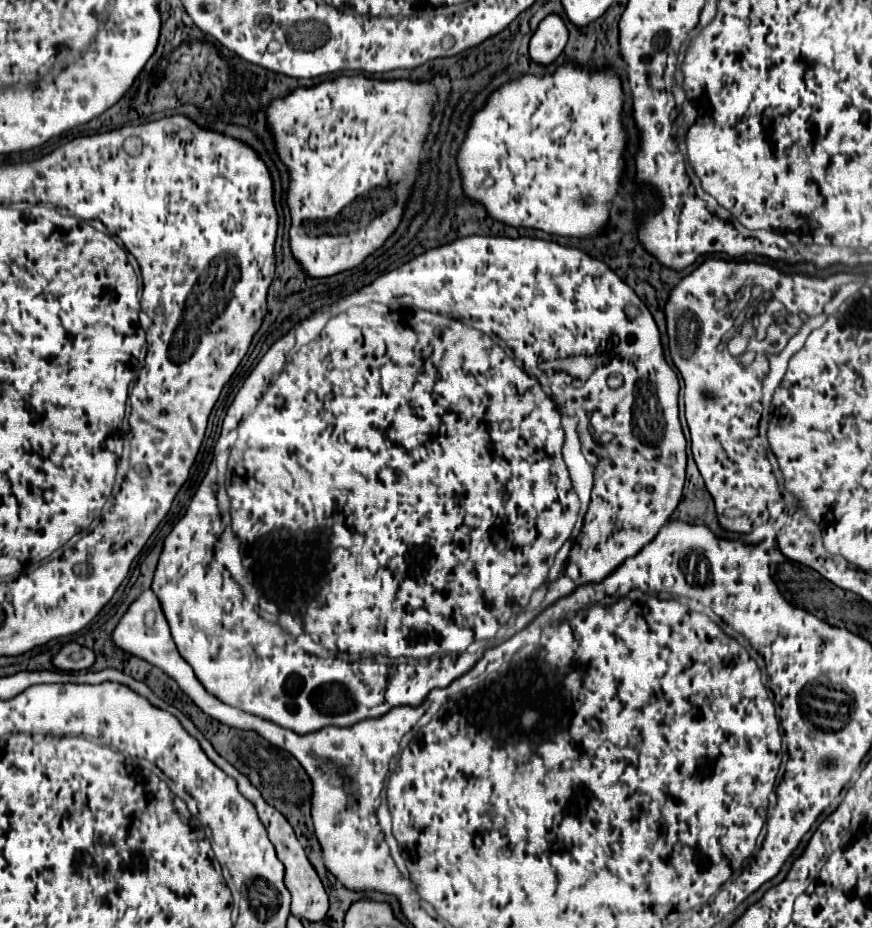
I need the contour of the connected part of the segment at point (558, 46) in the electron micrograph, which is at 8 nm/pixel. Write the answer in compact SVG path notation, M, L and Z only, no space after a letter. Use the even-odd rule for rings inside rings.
M548 14L536 28L530 40L530 56L538 64L554 62L564 50L568 40L568 28L558 14Z

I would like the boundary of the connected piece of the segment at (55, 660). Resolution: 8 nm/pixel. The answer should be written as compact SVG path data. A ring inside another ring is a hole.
M66 644L60 648L58 654L52 656L52 666L64 672L86 670L94 664L94 652L80 644Z

